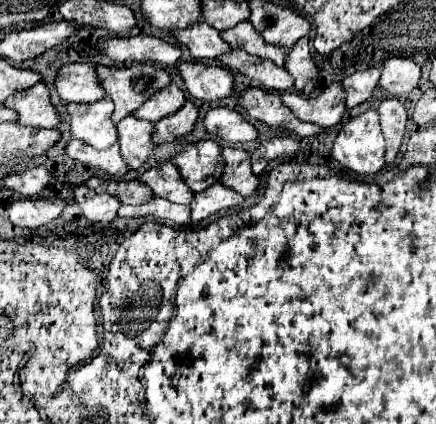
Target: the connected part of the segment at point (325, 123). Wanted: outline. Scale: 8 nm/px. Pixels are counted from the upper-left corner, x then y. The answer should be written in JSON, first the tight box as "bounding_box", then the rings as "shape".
{"bounding_box":[283,83,345,127],"shape":[[[341,83],[329,85],[319,97],[305,99],[295,93],[285,93],[283,103],[297,115],[301,121],[317,123],[321,127],[333,127],[341,121],[345,113],[345,91]]]}

